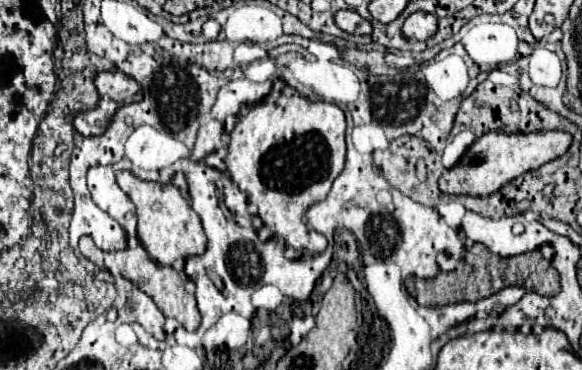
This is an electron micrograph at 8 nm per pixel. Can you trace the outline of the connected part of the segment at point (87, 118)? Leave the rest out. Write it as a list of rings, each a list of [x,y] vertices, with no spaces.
[[[96,107],[92,113],[78,113],[78,115],[74,117],[74,129],[76,129],[78,133],[82,133],[84,137],[100,135],[104,129],[98,129],[98,127],[96,127],[96,119],[100,119],[100,117],[104,117],[104,115],[110,119],[116,109],[118,109],[118,107]]]

